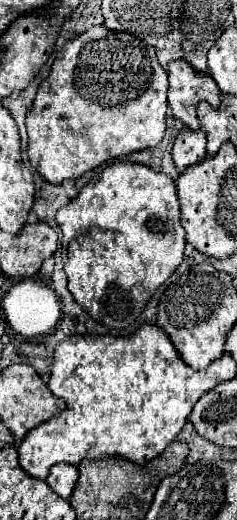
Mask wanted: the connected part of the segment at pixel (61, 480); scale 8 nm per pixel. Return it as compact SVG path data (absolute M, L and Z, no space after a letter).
M54 465L54 469L50 471L50 475L46 479L46 483L62 499L68 499L72 495L76 481L78 481L78 469L72 465Z

